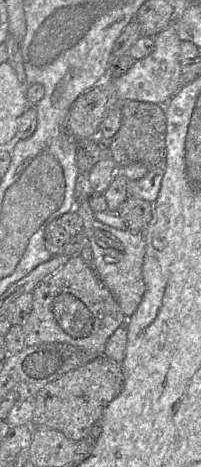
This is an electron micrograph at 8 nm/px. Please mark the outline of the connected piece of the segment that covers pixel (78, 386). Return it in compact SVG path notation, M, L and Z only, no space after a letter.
M101 355L43 386L35 397L30 425L58 430L70 440L79 441L90 435L92 428L99 424L105 408L119 395L123 385L121 363Z

